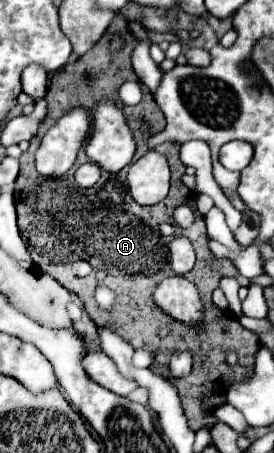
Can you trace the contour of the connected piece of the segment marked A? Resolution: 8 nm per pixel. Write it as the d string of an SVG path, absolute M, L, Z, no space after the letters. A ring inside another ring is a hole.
M38 133L36 137L32 137L30 141L30 149L26 153L20 155L20 175L16 179L16 211L18 211L18 229L20 229L20 237L24 239L26 243L26 249L34 261L34 265L54 277L64 289L68 291L74 291L76 289L86 289L88 283L78 279L78 277L72 277L72 263L78 261L78 259L84 259L92 265L92 269L104 269L104 271L110 271L108 275L108 281L106 281L106 287L114 291L116 299L114 299L114 307L112 311L108 311L106 315L100 315L98 307L96 307L96 323L100 325L106 325L108 329L112 329L114 333L118 333L122 339L126 339L128 343L132 343L134 349L138 347L144 347L148 351L152 351L156 355L154 363L152 363L152 371L158 373L158 375L164 375L164 377L172 377L170 369L168 369L168 363L170 363L170 357L176 353L176 351L184 351L184 349L192 349L196 351L196 363L192 367L192 373L182 377L182 379L174 379L174 385L178 387L178 393L180 393L180 399L182 399L182 407L186 411L186 417L190 421L190 427L194 431L198 431L200 427L212 427L216 423L216 417L204 409L200 397L204 395L220 395L220 393L226 393L226 387L238 377L238 379L246 379L252 375L252 367L254 367L254 353L258 351L258 337L244 329L236 315L228 313L228 311L222 311L218 309L214 303L212 303L212 291L218 287L220 279L224 275L230 275L228 271L232 271L230 263L220 263L220 259L212 257L212 251L208 247L208 235L206 235L206 223L204 223L204 217L196 211L196 221L194 225L190 227L190 241L196 249L196 265L194 265L194 275L196 279L192 279L192 283L198 287L198 293L200 293L200 299L204 303L204 323L198 323L198 325L184 325L176 319L172 319L168 313L160 311L160 307L156 307L154 299L152 299L152 289L156 289L156 285L166 279L170 275L168 271L168 237L162 237L158 233L158 221L160 221L160 207L164 207L162 211L172 212L175 207L180 203L188 203L188 205L194 205L194 193L184 187L181 177L184 175L184 164L180 161L180 145L177 143L166 142L158 145L155 150L162 153L167 158L170 170L171 170L171 187L169 194L163 200L163 205L154 205L154 207L142 207L138 205L130 195L128 195L128 187L126 187L126 169L122 169L120 173L106 173L102 171L102 177L100 181L90 187L90 189L80 189L76 187L74 183L74 177L72 173L68 173L66 177L60 177L60 179L44 179L36 167L34 167L34 153L40 145L40 139L42 139L44 133ZM226 349L232 349L238 353L238 365L236 367L230 367L226 361L224 361L224 351Z

